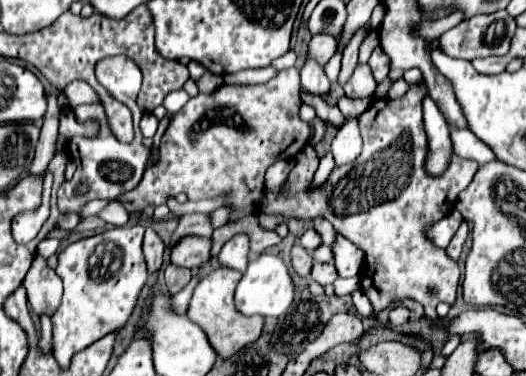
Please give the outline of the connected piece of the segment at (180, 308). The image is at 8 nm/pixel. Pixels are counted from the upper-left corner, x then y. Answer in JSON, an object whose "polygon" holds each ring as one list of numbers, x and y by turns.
{"polygon":[[198,276,193,277,186,287,171,296,173,309,177,314,183,315,186,313,193,291,199,281,200,278]]}

